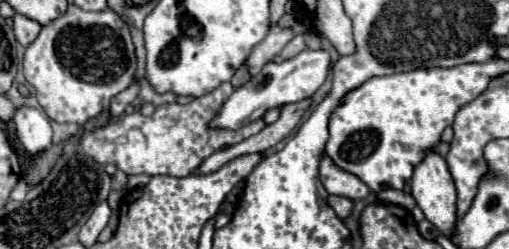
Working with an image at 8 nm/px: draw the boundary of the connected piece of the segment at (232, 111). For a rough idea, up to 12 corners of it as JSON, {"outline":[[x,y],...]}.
{"outline":[[305,49],[221,105],[213,127],[239,129],[271,107],[311,97],[331,55]]}

